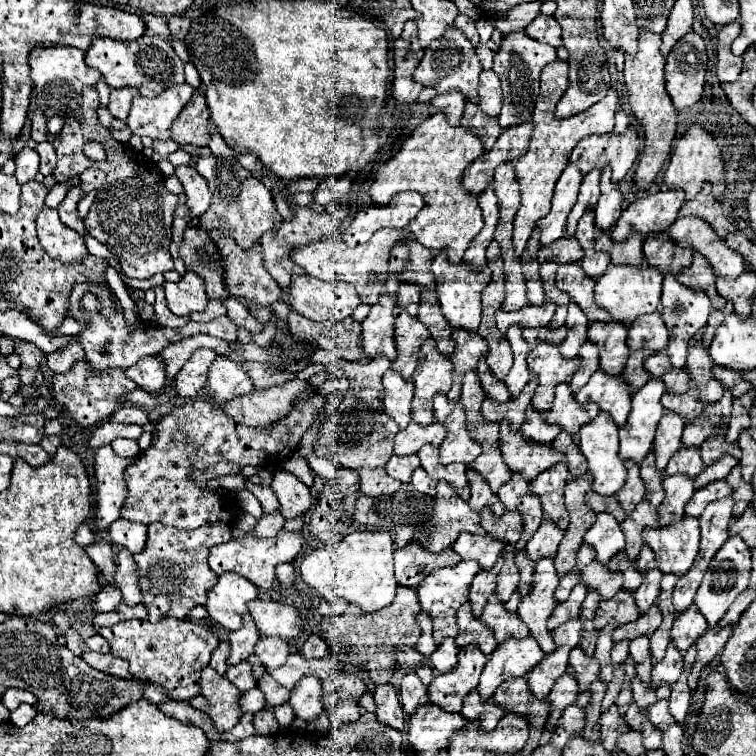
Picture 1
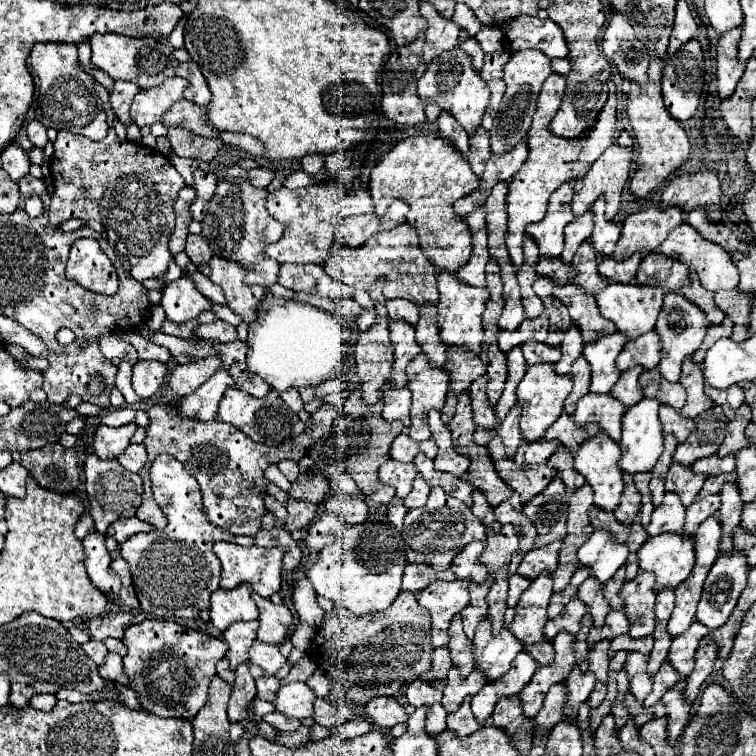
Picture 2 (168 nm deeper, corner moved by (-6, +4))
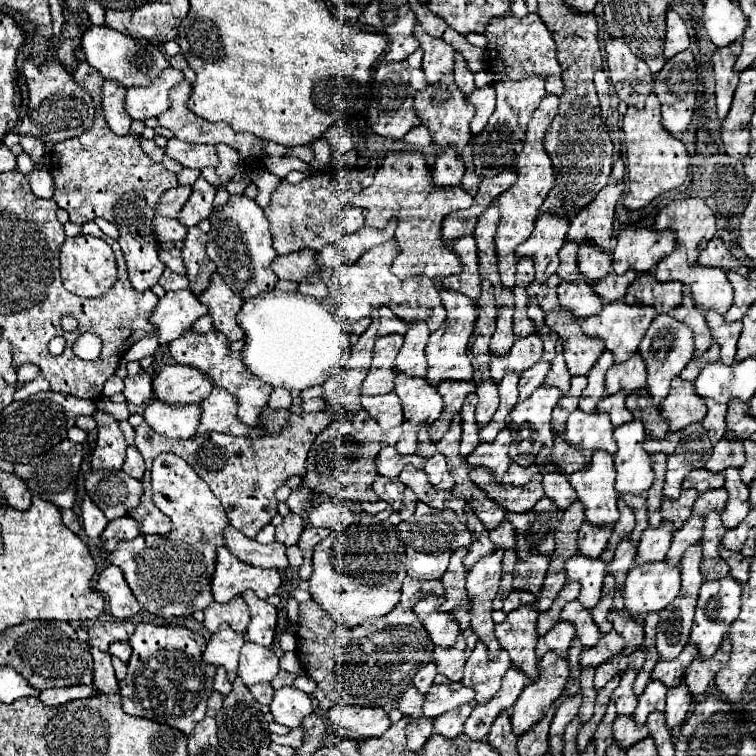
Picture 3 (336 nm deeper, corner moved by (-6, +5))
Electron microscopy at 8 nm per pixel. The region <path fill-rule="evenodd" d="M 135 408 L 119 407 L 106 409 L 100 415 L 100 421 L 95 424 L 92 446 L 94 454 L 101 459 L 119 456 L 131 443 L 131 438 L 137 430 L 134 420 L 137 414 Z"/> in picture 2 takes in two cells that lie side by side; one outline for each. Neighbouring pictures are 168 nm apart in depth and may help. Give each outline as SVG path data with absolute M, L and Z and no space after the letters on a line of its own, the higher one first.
M119 407L106 409L100 415L100 422L110 427L121 427L124 424L133 423L137 414L135 408Z
M100 421L97 422L92 435L94 454L101 459L119 456L131 443L137 427L134 423L124 424L121 427L110 427Z

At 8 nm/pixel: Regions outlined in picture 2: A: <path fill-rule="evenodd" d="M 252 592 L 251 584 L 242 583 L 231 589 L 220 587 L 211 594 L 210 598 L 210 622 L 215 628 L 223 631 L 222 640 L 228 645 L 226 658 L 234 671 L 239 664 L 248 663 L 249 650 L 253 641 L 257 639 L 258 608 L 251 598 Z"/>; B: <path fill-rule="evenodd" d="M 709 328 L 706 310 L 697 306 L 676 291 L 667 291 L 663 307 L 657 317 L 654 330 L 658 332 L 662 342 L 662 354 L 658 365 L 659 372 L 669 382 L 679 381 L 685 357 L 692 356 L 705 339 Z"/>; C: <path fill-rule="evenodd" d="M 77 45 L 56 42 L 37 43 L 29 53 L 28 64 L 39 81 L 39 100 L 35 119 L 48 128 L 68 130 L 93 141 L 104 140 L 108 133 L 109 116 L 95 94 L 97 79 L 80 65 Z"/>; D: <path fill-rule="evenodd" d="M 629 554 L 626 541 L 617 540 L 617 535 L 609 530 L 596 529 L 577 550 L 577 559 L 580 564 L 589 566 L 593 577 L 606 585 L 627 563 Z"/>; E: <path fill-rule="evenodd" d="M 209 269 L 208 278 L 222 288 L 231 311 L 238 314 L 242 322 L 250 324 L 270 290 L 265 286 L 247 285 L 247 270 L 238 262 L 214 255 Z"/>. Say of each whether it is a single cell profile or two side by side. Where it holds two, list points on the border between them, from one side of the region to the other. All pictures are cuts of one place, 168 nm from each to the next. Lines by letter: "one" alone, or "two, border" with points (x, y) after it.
A: two, border (257, 619), (235, 621), (223, 631)
B: one
C: one
D: one
E: one

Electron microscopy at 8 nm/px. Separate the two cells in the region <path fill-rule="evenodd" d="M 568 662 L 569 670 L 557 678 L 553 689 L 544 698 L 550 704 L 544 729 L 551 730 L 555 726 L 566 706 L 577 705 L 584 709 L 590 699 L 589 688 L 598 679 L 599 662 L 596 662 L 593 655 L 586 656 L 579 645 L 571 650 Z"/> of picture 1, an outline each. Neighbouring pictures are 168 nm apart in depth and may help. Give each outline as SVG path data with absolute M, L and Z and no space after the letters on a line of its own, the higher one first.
M579 645L571 650L568 662L569 670L576 675L578 682L579 695L577 696L574 705L584 709L590 699L589 688L599 676L599 662L596 662L593 655L586 656Z
M570 670L565 671L560 678L557 678L553 684L553 689L544 698L545 702L550 704L549 716L547 717L544 729L551 730L556 722L559 721L561 712L565 710L566 706L574 705L578 695L576 675Z

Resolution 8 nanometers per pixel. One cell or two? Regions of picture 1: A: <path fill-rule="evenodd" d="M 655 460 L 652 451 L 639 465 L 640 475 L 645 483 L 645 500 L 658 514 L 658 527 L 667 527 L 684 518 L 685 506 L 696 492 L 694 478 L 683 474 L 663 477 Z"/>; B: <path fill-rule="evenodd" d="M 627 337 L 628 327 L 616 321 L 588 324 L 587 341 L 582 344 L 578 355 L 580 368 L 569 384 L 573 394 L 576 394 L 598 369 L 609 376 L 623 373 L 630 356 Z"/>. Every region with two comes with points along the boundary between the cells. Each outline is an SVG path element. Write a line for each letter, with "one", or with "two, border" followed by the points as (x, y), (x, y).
A: two, border (663, 477), (662, 490), (664, 495), (656, 511)
B: two, border (587, 341), (592, 341), (598, 348), (599, 368)

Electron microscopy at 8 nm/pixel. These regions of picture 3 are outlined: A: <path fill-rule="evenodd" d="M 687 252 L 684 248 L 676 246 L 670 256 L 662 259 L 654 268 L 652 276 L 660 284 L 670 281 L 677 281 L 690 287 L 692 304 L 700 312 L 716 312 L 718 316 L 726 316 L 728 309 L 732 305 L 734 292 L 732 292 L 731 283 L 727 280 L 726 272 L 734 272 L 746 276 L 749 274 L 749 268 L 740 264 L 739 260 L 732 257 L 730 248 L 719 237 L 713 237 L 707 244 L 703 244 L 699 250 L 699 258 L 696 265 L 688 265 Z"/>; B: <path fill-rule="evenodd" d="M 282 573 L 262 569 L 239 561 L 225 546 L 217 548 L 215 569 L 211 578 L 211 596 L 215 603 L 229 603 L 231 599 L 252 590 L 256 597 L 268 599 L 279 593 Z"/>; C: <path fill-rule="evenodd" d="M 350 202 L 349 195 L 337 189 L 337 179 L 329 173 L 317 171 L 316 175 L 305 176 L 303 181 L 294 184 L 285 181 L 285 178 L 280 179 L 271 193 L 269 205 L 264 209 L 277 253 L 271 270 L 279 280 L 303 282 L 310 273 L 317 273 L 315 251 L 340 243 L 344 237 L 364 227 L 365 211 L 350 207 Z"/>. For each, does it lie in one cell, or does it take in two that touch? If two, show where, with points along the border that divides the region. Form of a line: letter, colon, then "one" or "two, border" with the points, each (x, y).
A: two, border (696, 264), (719, 268), (725, 272)
B: one
C: two, border (315, 250), (306, 247), (292, 252), (277, 254)

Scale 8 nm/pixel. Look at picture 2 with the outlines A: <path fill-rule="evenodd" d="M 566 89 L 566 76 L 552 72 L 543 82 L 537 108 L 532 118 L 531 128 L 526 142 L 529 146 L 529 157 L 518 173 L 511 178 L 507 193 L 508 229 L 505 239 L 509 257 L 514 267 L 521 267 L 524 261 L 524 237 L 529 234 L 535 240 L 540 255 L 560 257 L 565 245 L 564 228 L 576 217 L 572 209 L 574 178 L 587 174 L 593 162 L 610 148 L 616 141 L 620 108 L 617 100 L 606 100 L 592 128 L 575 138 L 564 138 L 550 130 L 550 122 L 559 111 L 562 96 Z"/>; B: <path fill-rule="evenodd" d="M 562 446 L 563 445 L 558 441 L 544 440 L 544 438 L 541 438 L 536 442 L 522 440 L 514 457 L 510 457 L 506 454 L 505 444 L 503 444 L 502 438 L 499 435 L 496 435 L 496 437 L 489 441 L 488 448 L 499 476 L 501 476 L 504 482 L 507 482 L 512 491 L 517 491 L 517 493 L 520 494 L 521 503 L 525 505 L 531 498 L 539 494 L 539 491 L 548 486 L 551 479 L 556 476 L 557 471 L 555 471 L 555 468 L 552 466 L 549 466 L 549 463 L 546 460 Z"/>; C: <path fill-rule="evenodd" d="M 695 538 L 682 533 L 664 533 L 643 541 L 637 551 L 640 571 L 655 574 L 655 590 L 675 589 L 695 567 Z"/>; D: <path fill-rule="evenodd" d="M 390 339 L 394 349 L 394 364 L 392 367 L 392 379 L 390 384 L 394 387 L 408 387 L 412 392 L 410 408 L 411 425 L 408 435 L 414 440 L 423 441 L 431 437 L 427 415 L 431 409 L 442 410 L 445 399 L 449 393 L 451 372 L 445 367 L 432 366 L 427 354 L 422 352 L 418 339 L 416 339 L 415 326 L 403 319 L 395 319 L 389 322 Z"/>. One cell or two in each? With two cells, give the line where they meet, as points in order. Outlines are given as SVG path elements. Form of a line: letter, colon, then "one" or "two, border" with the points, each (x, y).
A: two, border (570, 182), (564, 182), (548, 198), (544, 215), (539, 221), (529, 224), (526, 233)
B: two, border (514, 457), (519, 464), (524, 465), (545, 461)
C: one
D: two, border (421, 352), (406, 368), (407, 386)

